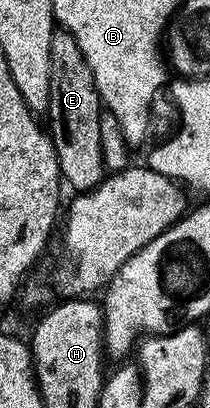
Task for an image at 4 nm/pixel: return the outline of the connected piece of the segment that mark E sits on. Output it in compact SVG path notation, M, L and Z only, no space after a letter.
M53 29L50 36L50 104L46 111L46 130L54 144L61 179L73 186L73 191L92 190L104 181L106 169L103 162L102 136L105 127L100 126L102 103L94 84L94 72L78 48L78 40L69 30Z

